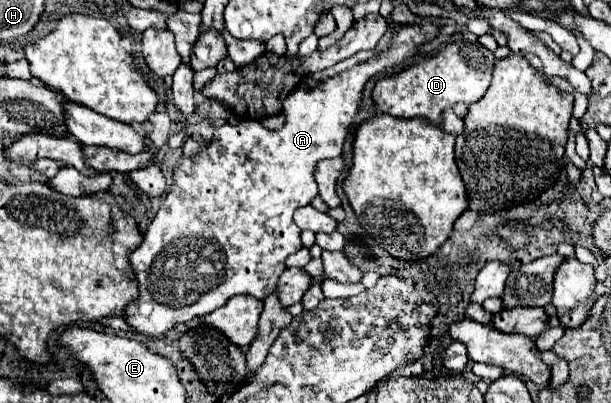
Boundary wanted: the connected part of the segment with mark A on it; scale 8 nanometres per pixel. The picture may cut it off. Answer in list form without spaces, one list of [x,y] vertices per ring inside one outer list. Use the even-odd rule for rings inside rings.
[[[427,20],[405,22],[395,34],[387,52],[361,62],[333,78],[327,78],[313,90],[297,88],[283,100],[285,124],[277,130],[265,128],[259,120],[241,120],[241,124],[223,124],[213,132],[213,144],[201,150],[193,158],[181,158],[175,168],[173,186],[167,192],[157,216],[151,220],[143,242],[129,252],[129,264],[139,282],[139,298],[125,306],[121,318],[133,332],[161,336],[173,330],[177,324],[185,324],[195,316],[211,314],[221,308],[231,296],[249,294],[257,300],[265,300],[275,284],[277,276],[285,270],[289,254],[301,250],[301,230],[293,222],[297,208],[307,206],[317,196],[317,162],[341,156],[341,148],[353,116],[359,110],[359,100],[367,80],[389,66],[403,64],[415,56],[415,46],[435,38],[439,26]]]

